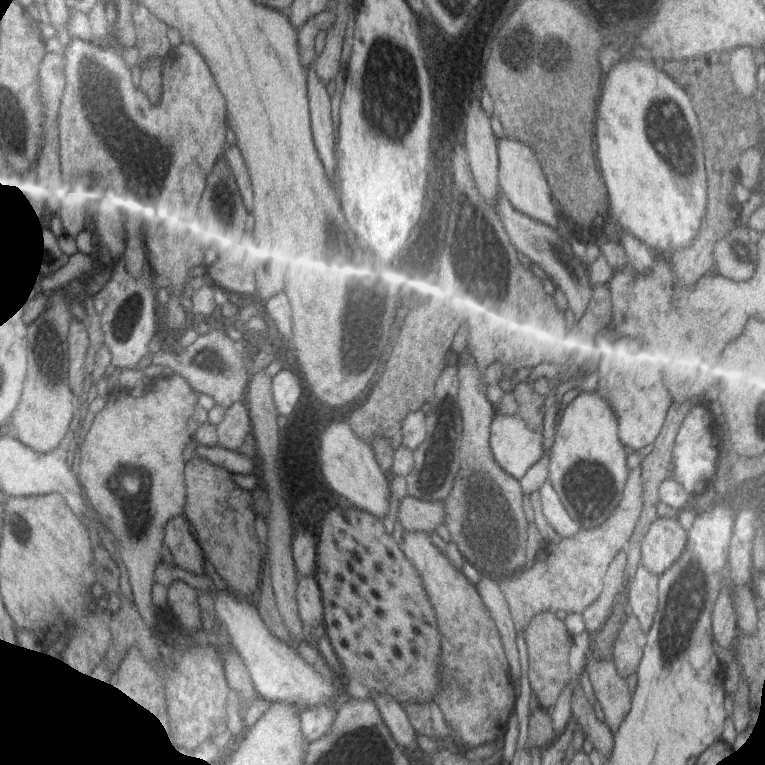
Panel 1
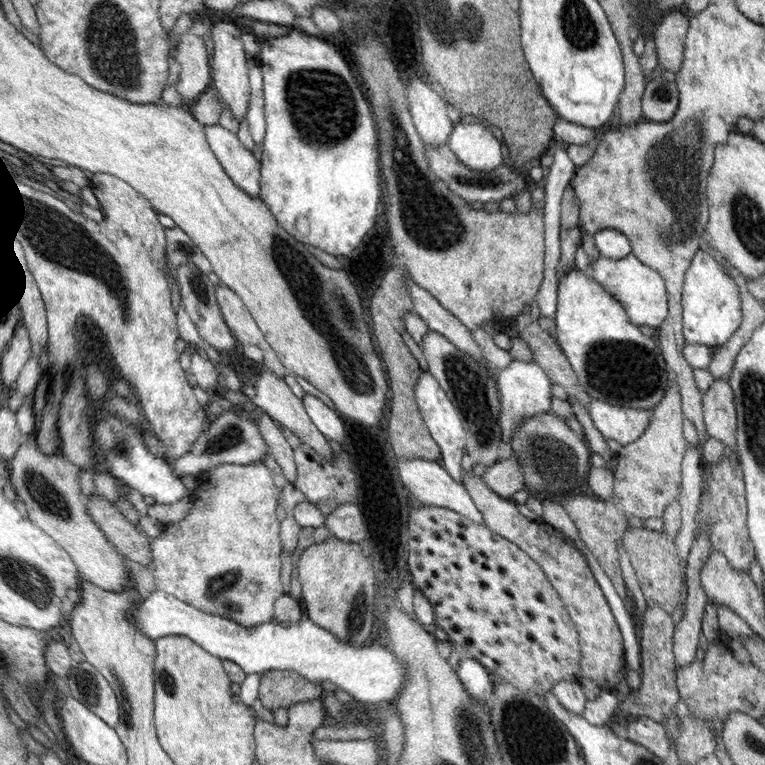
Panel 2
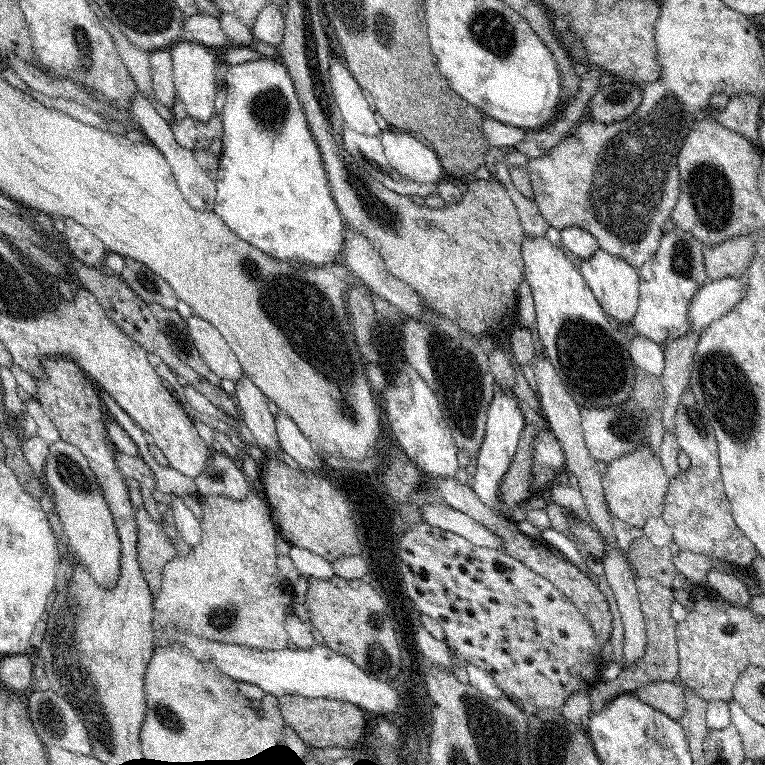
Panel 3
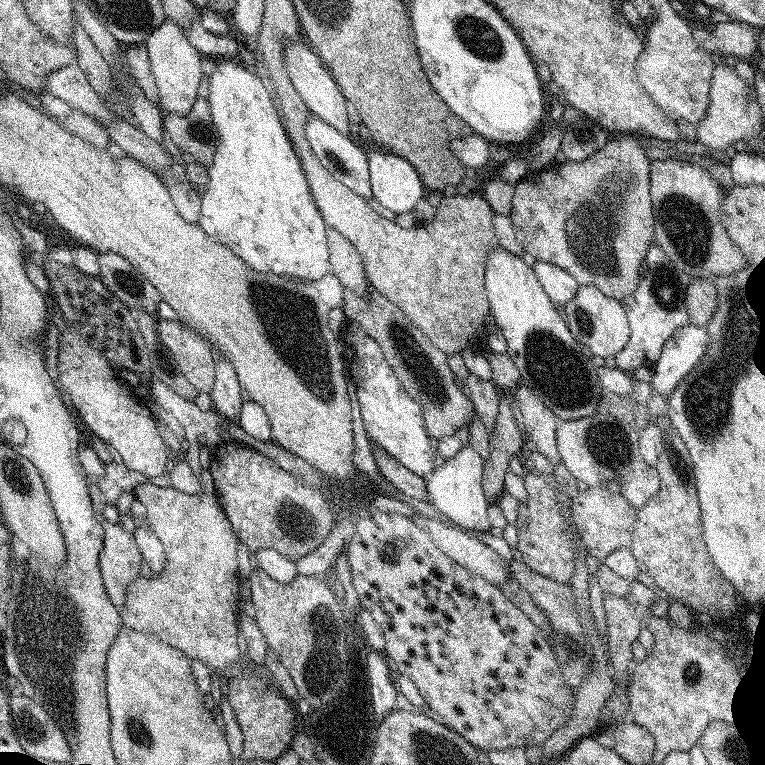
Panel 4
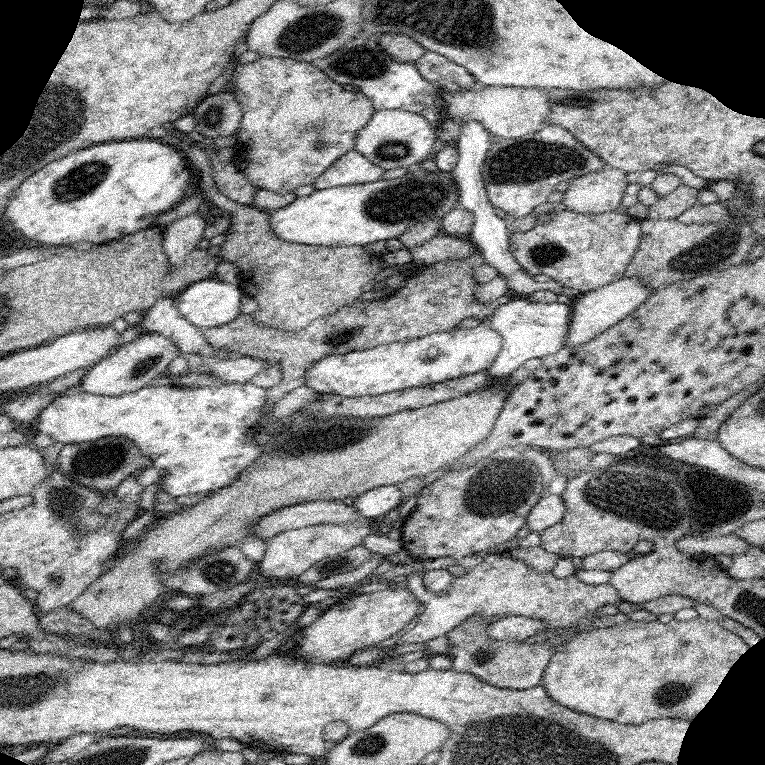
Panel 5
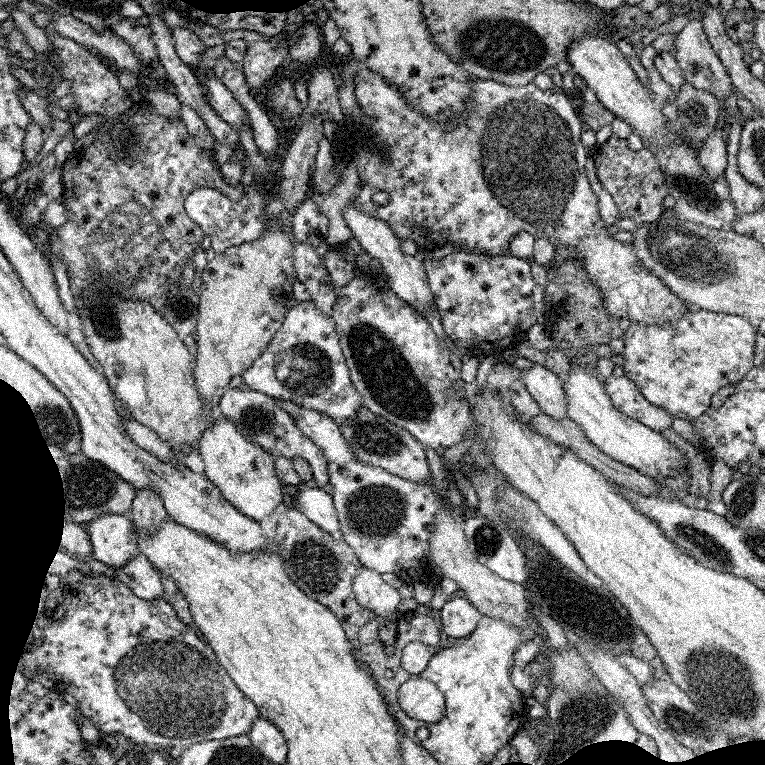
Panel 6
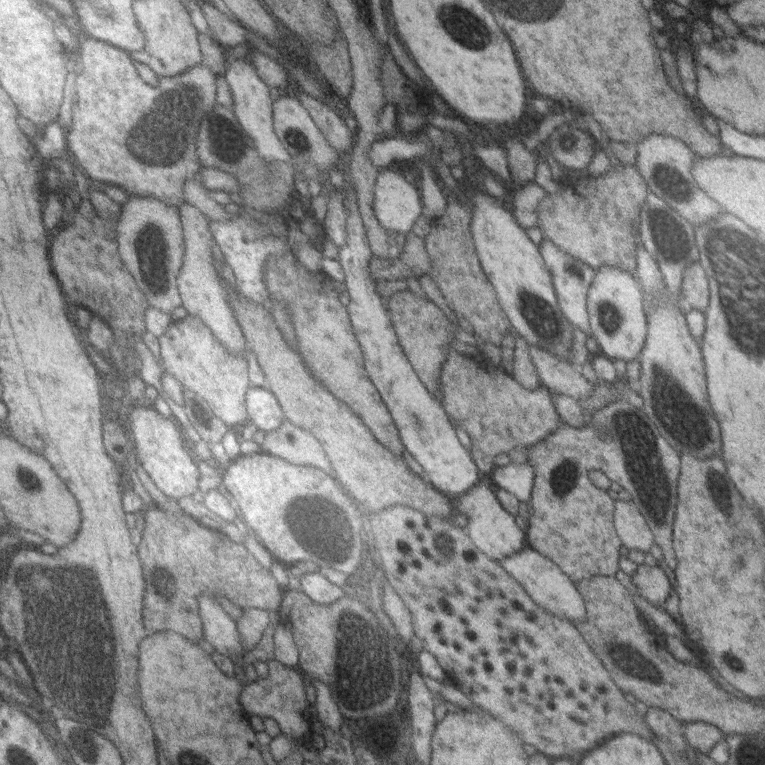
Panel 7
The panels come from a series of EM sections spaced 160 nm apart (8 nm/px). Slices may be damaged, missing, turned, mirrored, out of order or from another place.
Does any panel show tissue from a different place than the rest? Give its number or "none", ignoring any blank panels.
6

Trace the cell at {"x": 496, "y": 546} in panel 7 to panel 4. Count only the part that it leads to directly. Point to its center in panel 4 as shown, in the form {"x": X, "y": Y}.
{"x": 455, "y": 491}

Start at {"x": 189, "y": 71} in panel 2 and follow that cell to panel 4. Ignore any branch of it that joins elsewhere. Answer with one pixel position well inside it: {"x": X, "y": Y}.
{"x": 138, "y": 60}

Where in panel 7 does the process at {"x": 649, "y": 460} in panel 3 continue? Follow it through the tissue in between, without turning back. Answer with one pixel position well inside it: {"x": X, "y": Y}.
{"x": 635, "y": 536}

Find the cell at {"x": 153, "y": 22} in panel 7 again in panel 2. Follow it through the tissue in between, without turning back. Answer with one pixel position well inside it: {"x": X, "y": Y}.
{"x": 229, "y": 65}

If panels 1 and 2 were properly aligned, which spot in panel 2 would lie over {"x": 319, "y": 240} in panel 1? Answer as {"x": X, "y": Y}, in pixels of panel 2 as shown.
{"x": 275, "y": 264}

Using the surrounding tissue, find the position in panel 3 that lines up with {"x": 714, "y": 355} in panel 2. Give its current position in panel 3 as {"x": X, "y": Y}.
{"x": 679, "y": 350}

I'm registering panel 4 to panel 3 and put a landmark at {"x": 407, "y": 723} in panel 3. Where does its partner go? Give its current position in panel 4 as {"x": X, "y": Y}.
{"x": 343, "y": 738}

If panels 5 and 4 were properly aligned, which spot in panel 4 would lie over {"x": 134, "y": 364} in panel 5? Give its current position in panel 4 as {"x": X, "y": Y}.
{"x": 310, "y": 136}

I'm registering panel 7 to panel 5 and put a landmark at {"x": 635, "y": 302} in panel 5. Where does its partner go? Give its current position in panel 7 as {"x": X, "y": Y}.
{"x": 542, "y": 594}

